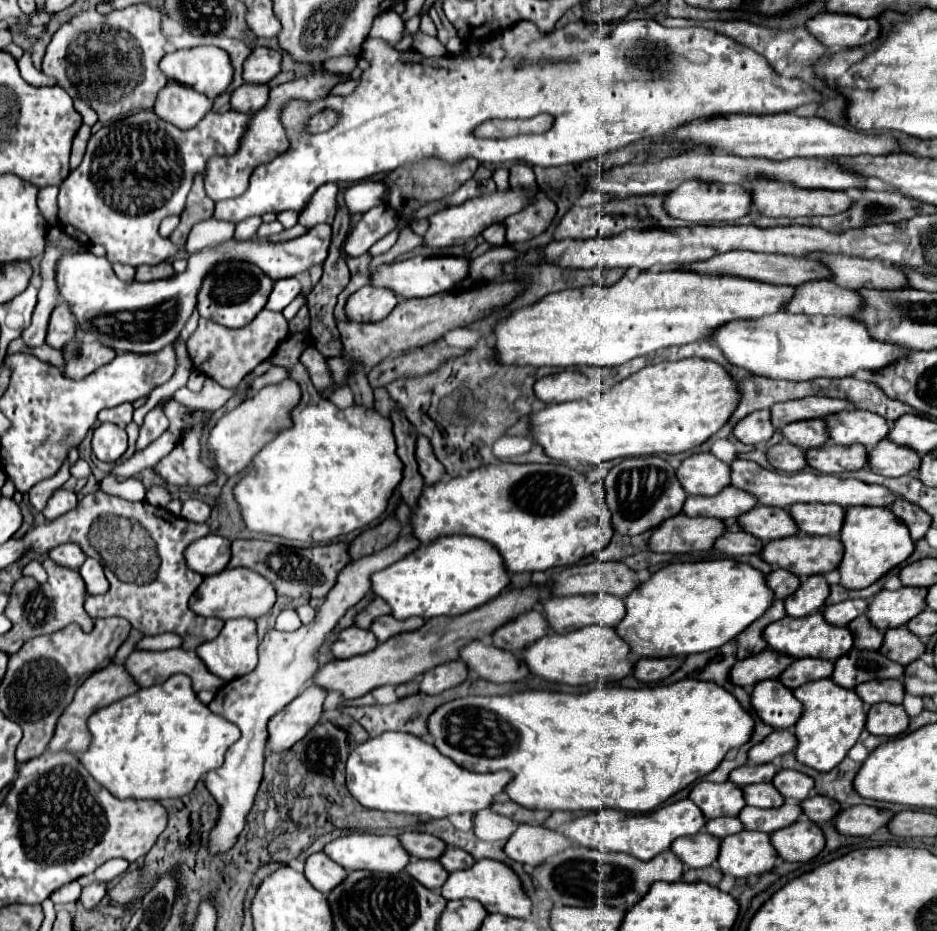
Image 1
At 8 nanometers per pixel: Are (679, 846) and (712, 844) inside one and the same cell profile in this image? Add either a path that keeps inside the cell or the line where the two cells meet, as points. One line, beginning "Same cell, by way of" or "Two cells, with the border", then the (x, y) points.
Same cell, by way of (695, 847)

